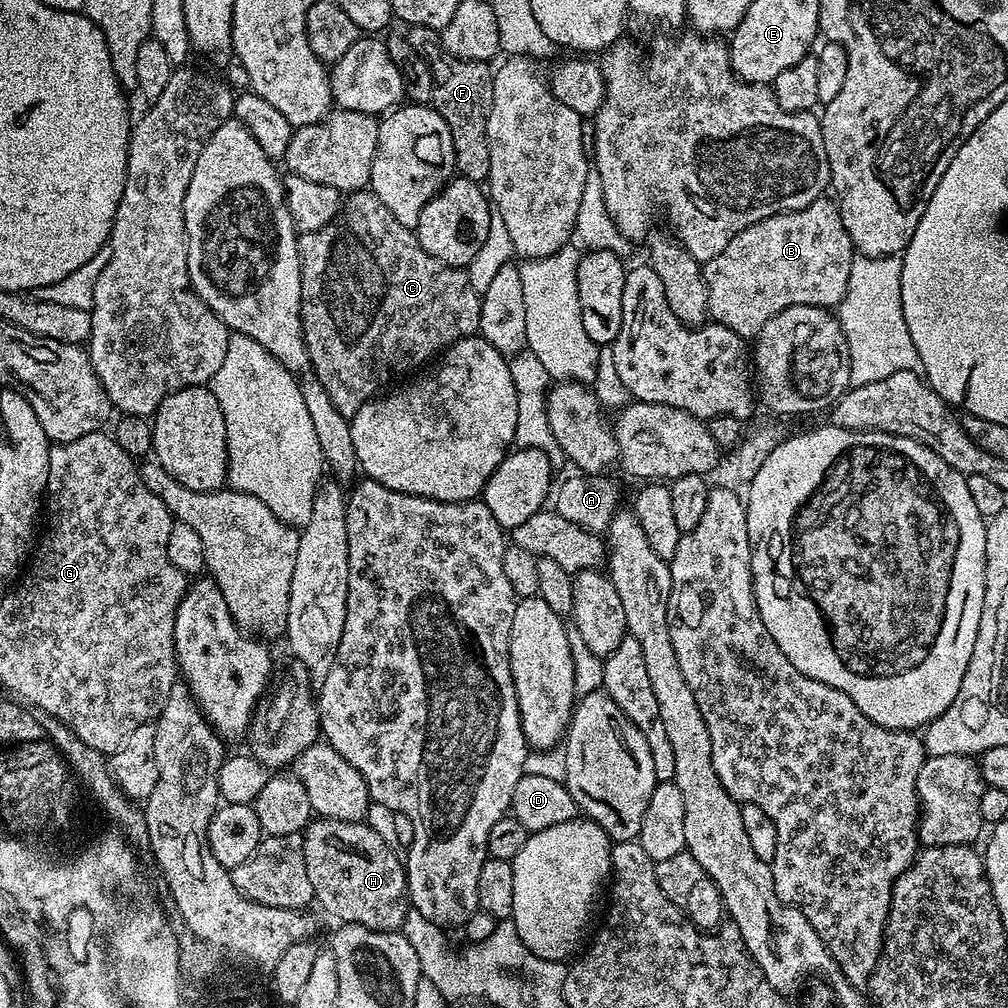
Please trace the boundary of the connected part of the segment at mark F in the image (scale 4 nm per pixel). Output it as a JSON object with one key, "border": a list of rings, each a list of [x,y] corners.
{"border":[[[440,52],[431,56],[429,64],[432,74],[431,107],[452,127],[452,140],[456,144],[456,171],[465,180],[487,181],[490,170],[488,133],[481,127],[481,118],[487,118],[492,109],[493,69],[484,62],[460,60]]]}

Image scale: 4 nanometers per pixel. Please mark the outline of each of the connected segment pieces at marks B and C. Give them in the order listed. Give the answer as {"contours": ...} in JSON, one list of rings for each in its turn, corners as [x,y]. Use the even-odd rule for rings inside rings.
{"contours":[[[[821,198],[802,206],[802,210],[762,218],[762,222],[754,222],[742,234],[730,238],[730,246],[703,265],[709,317],[744,338],[748,327],[758,333],[774,314],[782,314],[790,306],[835,309],[846,294],[853,255],[852,239],[842,226],[835,199]],[[731,284],[740,287],[744,295],[741,304],[734,293],[723,292]]],[[[371,190],[351,193],[343,201],[342,211],[336,219],[331,220],[322,230],[299,233],[298,239],[300,242],[300,273],[302,274],[302,318],[304,319],[304,341],[308,347],[308,362],[311,372],[318,378],[318,382],[322,382],[322,390],[326,390],[326,394],[330,394],[330,402],[334,402],[334,410],[338,410],[338,414],[349,418],[358,414],[358,410],[362,410],[364,404],[367,404],[381,390],[389,387],[387,384],[391,380],[396,380],[399,376],[404,375],[407,377],[409,374],[423,369],[429,361],[439,357],[444,349],[449,348],[454,342],[479,333],[481,293],[476,292],[474,286],[470,286],[467,271],[450,266],[446,262],[438,262],[438,258],[426,254],[426,250],[422,250],[422,246],[418,242],[415,231],[402,226],[402,222],[398,222],[398,218],[394,218],[394,214],[390,214],[390,210],[386,210],[386,206],[382,206],[382,202]]]]}

